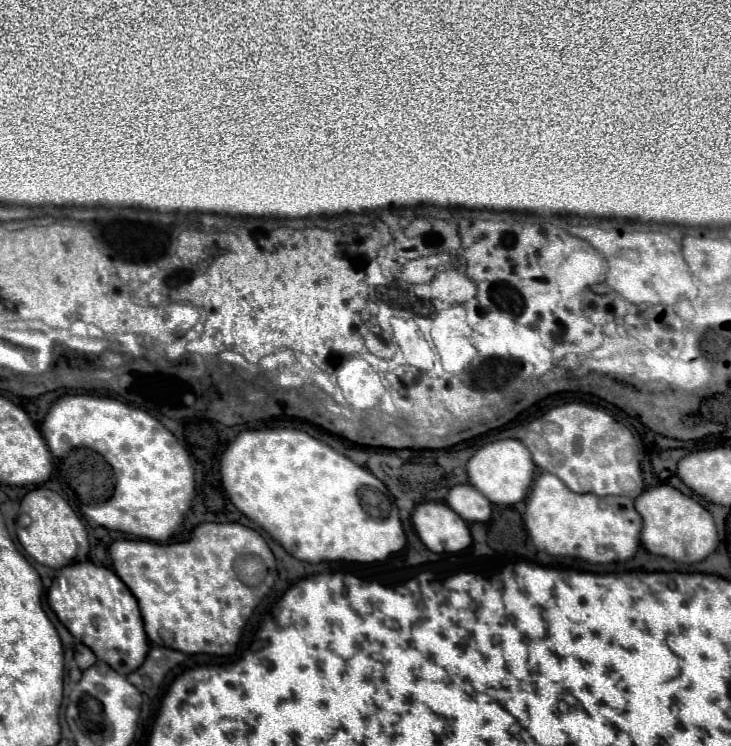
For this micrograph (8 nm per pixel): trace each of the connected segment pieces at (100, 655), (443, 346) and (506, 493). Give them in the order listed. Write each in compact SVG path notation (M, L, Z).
M92 562L66 566L58 570L58 576L48 592L48 602L70 634L86 644L98 660L108 662L108 666L112 666L118 674L128 676L144 662L150 642L142 626L138 602L112 570Z
M452 306L432 320L432 342L440 354L442 366L450 374L460 374L476 356L476 348L468 340L470 326L464 320L464 308Z
M496 440L486 446L482 446L470 460L468 460L468 478L470 484L480 490L492 504L502 504L502 506L512 506L520 502L528 486L532 484L534 478L534 462L530 456L530 450L520 442L520 440Z

